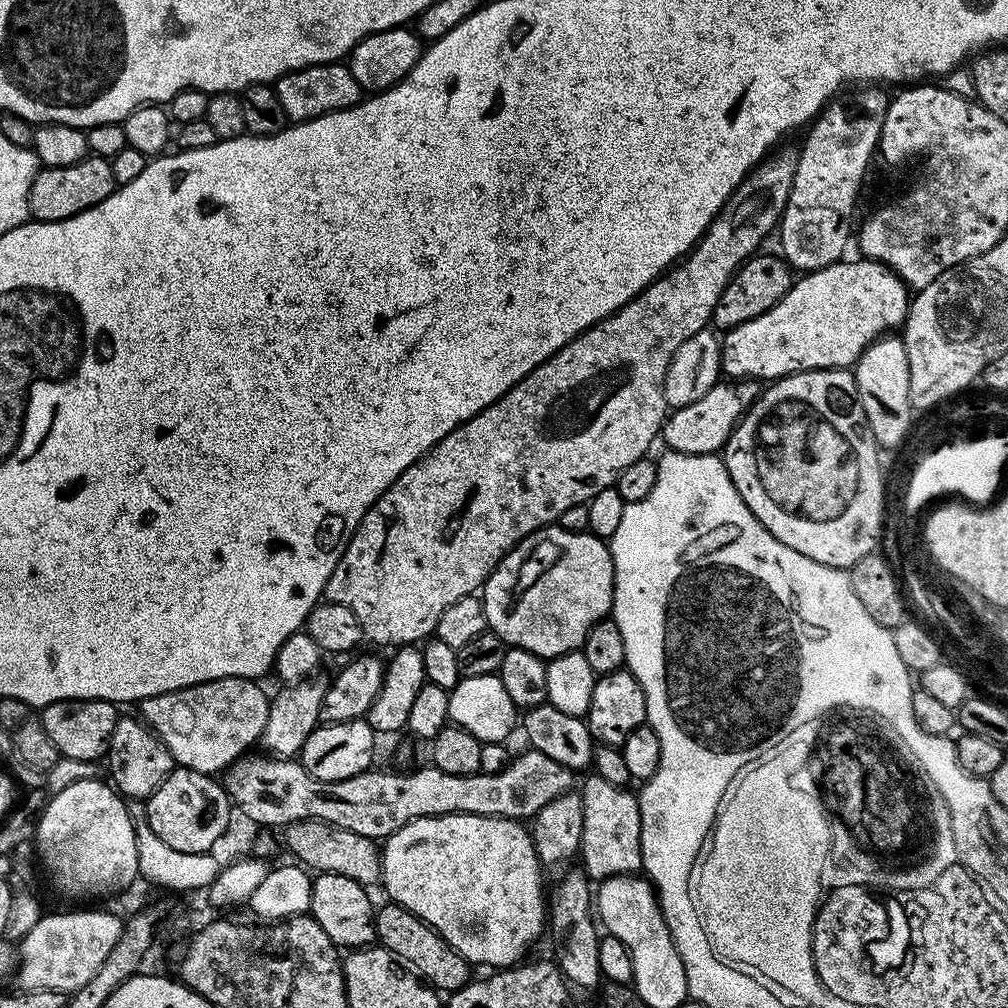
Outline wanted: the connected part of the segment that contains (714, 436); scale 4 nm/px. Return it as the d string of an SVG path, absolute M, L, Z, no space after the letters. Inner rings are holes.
M751 378L716 384L710 390L706 390L706 394L698 398L698 402L690 402L690 406L675 409L665 419L662 440L668 443L667 447L673 452L691 456L710 456L719 453L730 438L732 429L744 417L761 391L761 385Z

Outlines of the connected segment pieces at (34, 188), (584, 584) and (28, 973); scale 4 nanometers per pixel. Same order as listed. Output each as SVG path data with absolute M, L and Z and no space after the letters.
M89 155L74 166L41 167L30 186L28 210L31 219L41 224L74 218L98 206L98 202L110 198L110 194L116 191L117 187L112 165L102 156Z
M549 526L539 528L537 532L532 532L526 539L520 541L516 547L511 548L502 558L502 562L496 569L488 575L487 582L484 583L482 589L482 599L484 609L486 610L486 618L488 619L488 628L498 634L498 638L502 638L504 643L514 648L525 648L530 650L536 656L551 658L561 656L567 652L575 652L583 649L586 634L590 634L590 630L597 624L599 620L605 619L612 610L612 595L614 594L614 566L612 565L611 547L601 537L593 536L591 532L567 532L558 526Z
M56 912L53 916L41 915L39 922L24 935L24 939L18 944L18 967L14 972L14 980L17 980L19 987L26 992L34 990L54 990L71 994L78 991L106 962L110 950L118 942L118 938L124 929L121 917L116 917L112 912Z

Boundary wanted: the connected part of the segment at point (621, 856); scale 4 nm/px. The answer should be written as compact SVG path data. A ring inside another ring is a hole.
M588 775L583 777L584 785L578 788L583 815L578 856L584 859L583 871L592 882L639 873L644 867L639 795L635 791L628 792L627 787L614 786L614 782L606 782L606 778L601 776Z

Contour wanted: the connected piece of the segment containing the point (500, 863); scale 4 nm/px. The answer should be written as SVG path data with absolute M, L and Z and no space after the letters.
M427 816L421 820L410 822L402 826L393 836L387 837L382 844L382 888L388 891L387 899L393 904L410 910L422 922L430 925L440 937L462 958L468 960L469 965L489 964L492 970L506 969L525 959L524 951L546 932L546 896L540 893L540 870L542 863L536 856L536 844L532 841L532 833L519 820L507 820L501 816Z

